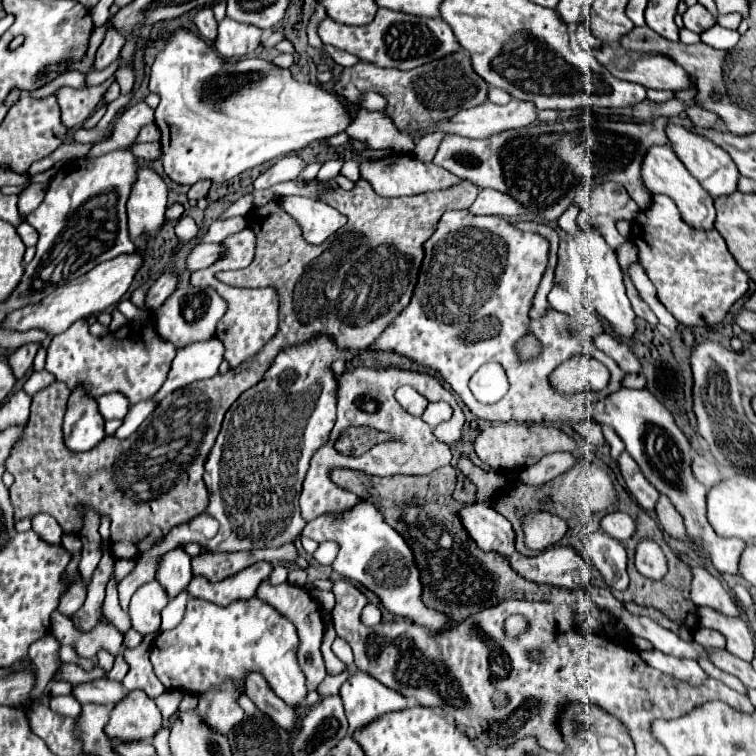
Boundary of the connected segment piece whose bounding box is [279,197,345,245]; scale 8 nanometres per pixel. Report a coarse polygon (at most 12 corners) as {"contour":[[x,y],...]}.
{"contour":[[307,197],[279,203],[303,229],[305,241],[323,243],[345,225],[327,203]]}

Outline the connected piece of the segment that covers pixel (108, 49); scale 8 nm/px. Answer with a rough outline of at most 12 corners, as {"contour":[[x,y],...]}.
{"contour":[[109,29],[97,51],[93,71],[109,67],[119,57],[125,35]]}

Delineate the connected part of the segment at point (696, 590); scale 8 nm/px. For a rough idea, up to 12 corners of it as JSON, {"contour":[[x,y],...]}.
{"contour":[[679,555],[693,569],[691,599],[727,617],[739,609],[707,569]]}

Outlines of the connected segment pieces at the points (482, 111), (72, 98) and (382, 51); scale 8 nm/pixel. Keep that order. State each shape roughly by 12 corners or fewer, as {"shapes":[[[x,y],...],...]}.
{"shapes":[[[485,101],[431,131],[487,139],[537,121],[535,105]],[[111,79],[97,87],[59,87],[55,97],[69,131],[99,105]],[[379,9],[369,25],[325,19],[331,43],[379,67],[415,69],[459,49],[443,19]]]}

